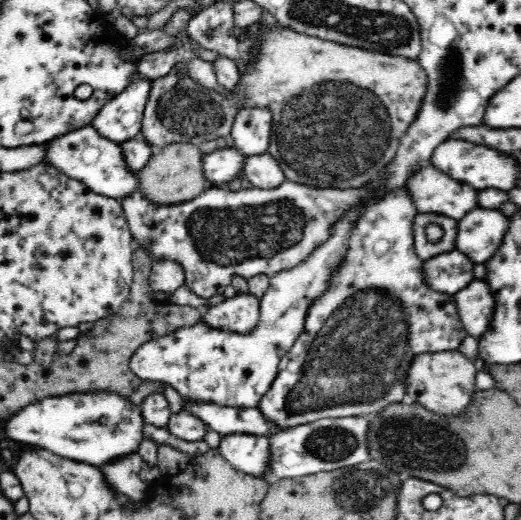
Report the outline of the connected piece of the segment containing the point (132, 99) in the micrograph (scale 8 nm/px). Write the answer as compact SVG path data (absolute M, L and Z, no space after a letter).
M145 76L137 77L137 81L103 105L92 119L91 126L106 139L119 144L140 135L152 83Z

